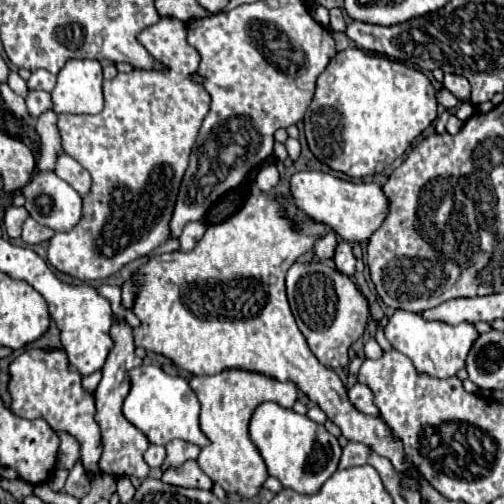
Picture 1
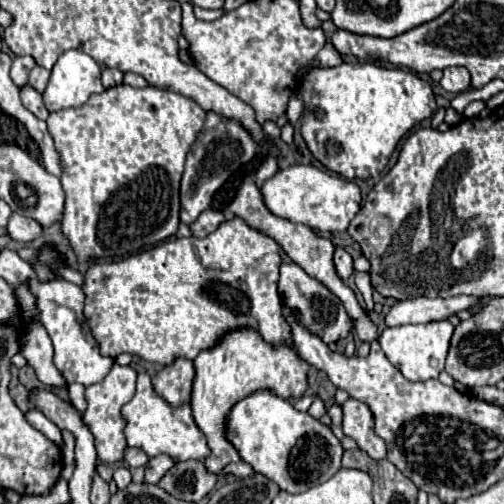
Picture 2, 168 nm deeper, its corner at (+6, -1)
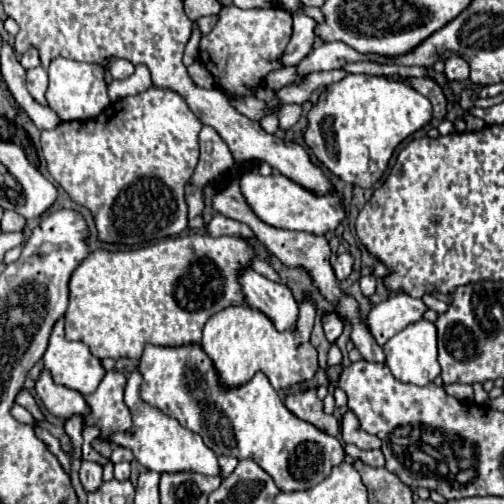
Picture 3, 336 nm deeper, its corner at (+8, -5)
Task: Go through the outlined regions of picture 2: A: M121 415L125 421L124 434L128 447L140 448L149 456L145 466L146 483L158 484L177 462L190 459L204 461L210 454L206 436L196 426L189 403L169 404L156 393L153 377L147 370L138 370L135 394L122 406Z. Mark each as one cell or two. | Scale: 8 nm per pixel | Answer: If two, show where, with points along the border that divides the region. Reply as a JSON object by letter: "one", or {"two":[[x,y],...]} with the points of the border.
{"A":{"two":[[149,458],[157,453],[164,452],[171,455],[177,461]]}}

